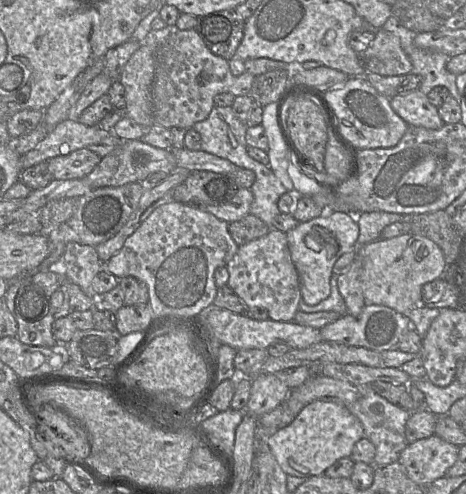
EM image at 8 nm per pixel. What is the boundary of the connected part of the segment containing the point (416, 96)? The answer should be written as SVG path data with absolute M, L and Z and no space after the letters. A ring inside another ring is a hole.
M419 89L401 93L390 99L394 112L408 125L438 130L445 124L438 108L432 105Z

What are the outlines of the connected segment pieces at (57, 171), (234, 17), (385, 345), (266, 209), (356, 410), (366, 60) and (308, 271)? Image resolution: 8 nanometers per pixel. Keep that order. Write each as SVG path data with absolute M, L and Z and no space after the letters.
M87 148L75 150L68 155L57 156L47 162L56 180L81 179L88 175L102 158Z
M234 9L221 10L198 17L194 29L214 55L230 61L243 39L245 22Z
M365 305L359 316L350 314L320 329L322 341L332 341L349 346L363 347L376 352L396 348L403 334L410 330L410 319L392 308L383 305Z
M263 165L263 169L254 169L253 172L255 173L255 181L250 187L253 194L250 213L271 228L273 220L280 214L277 206L278 199L287 192L287 189L269 166Z
M358 385L361 396L349 406L348 410L362 423L364 437L370 440L375 448L374 466L386 466L396 463L401 452L409 445L405 437L405 428L411 412L402 409L378 395L370 385Z
M383 28L376 31L367 49L358 55L366 72L398 76L412 71L412 63L403 51L399 38Z
M326 212L307 222L300 222L286 232L291 260L300 277L301 298L308 305L316 305L330 295L332 268L344 253L358 247L359 226L355 215L345 212Z

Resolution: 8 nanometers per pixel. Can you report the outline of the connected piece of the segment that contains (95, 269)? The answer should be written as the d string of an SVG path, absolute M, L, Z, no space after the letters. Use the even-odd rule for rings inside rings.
M69 242L63 254L63 261L67 279L92 298L95 294L92 281L103 269L96 247Z

